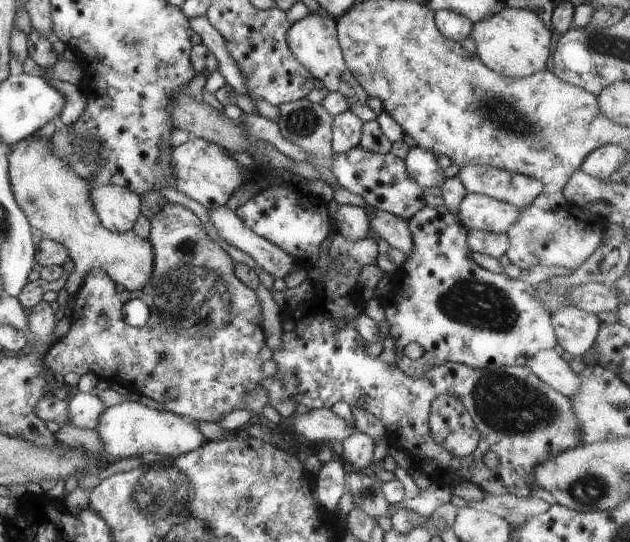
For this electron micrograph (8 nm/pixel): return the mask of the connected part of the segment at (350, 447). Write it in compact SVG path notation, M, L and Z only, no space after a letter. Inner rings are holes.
M356 431L346 437L342 442L342 454L340 460L348 468L363 472L373 463L373 451L375 441L368 434Z

